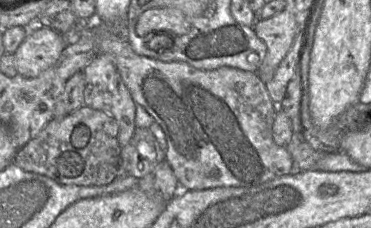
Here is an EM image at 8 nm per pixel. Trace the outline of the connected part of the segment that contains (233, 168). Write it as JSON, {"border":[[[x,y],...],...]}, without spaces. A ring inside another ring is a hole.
{"border":[[[98,29],[96,31],[95,47],[97,48],[98,54],[105,54],[111,57],[134,102],[141,105],[163,129],[167,139],[166,160],[170,164],[179,182],[180,190],[201,191],[217,187],[256,186],[291,173],[293,159],[288,152],[287,146],[279,146],[273,140],[272,129],[276,112],[279,110],[279,108],[277,108],[278,105],[270,99],[266,86],[258,77],[257,73],[228,66],[214,70],[200,70],[182,61],[163,62],[140,56],[133,51],[124,36],[109,32],[108,29]]]}

